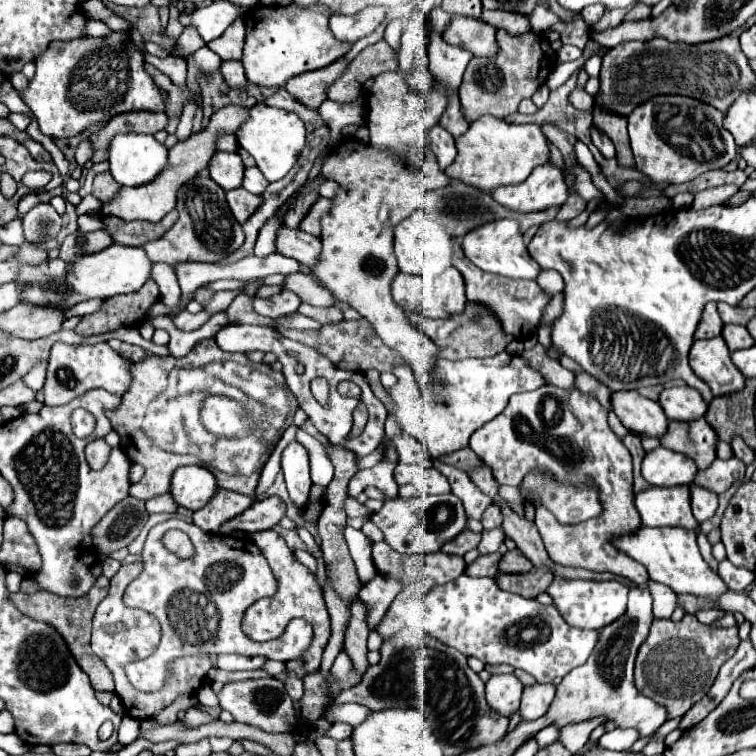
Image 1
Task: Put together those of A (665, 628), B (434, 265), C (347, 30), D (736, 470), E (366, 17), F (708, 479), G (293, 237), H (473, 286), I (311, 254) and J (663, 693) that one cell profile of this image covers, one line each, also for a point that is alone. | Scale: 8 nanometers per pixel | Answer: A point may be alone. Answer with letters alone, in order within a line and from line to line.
A J
B
C E
D F
G I
H

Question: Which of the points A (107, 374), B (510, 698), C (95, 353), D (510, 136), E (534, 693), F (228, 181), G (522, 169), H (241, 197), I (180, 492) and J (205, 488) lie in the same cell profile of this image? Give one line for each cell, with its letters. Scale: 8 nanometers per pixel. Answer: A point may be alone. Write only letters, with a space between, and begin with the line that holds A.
A C
B
D G
E
F
H
I J

